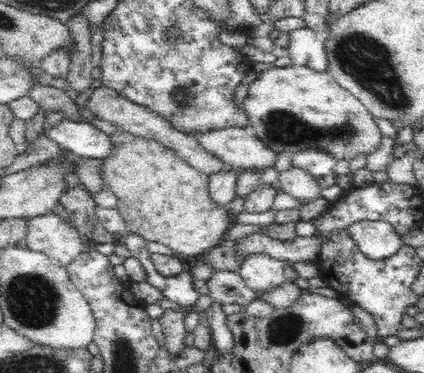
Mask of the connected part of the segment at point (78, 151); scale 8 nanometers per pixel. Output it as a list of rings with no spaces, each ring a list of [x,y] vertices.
[[[67,119],[42,131],[64,150],[70,150],[77,158],[105,159],[111,156],[111,137],[87,121],[73,122]]]

